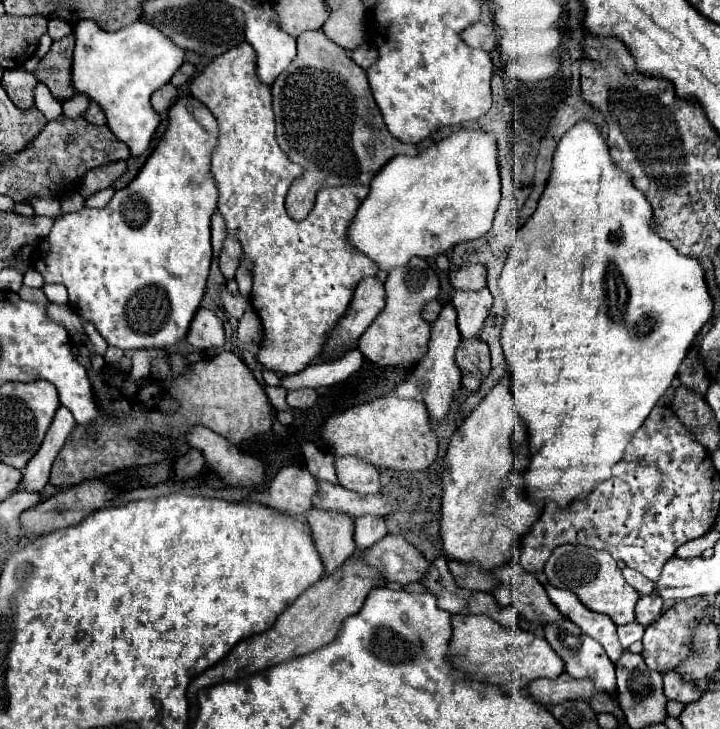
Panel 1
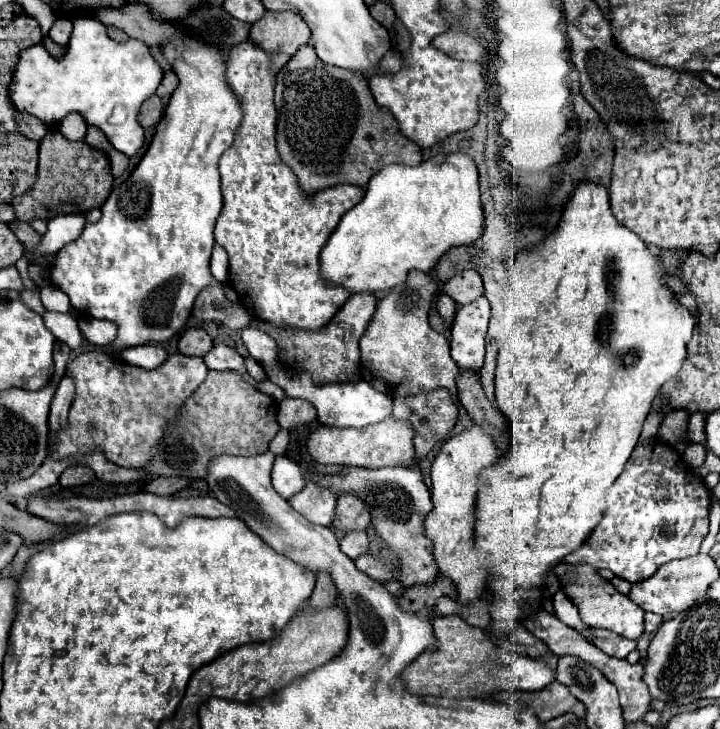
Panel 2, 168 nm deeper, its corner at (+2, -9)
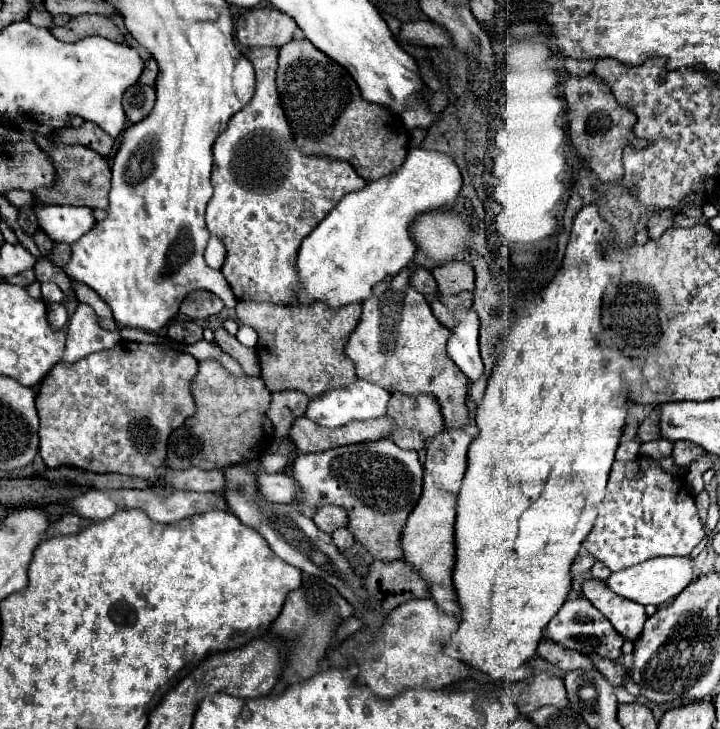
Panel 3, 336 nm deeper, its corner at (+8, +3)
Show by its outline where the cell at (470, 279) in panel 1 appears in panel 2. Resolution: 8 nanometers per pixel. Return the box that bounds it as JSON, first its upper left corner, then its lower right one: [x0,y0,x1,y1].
[444,270,484,306]

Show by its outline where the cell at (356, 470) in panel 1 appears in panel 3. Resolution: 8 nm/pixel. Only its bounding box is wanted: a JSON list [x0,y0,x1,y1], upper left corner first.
[314,506,348,534]

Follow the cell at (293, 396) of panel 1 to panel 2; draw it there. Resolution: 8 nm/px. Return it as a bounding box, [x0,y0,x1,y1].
[276,398,316,430]

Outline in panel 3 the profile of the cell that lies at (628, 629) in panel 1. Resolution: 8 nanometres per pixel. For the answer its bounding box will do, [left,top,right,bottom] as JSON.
[548,598,624,660]

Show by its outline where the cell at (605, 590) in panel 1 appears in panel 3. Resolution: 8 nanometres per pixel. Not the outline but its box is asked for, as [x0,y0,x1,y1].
[582,580,648,640]

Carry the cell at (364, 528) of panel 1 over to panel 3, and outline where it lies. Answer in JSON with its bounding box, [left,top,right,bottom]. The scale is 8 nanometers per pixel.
[332,528,354,550]

